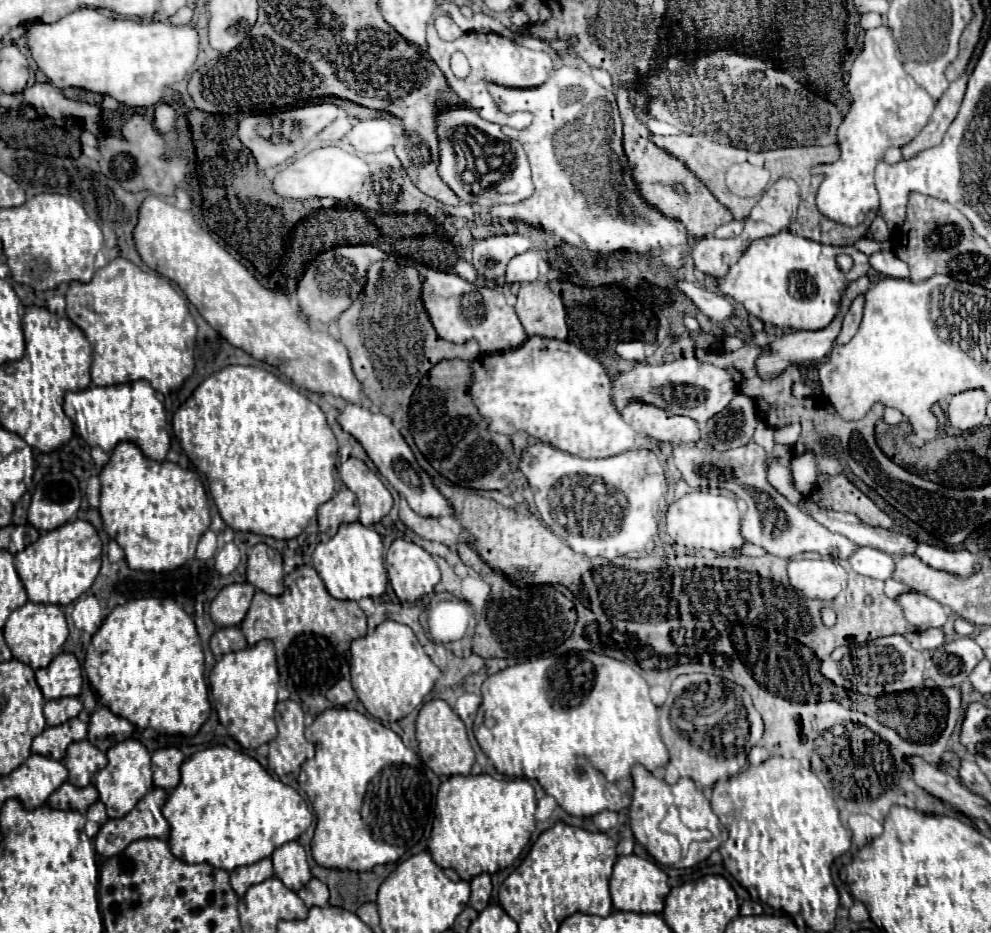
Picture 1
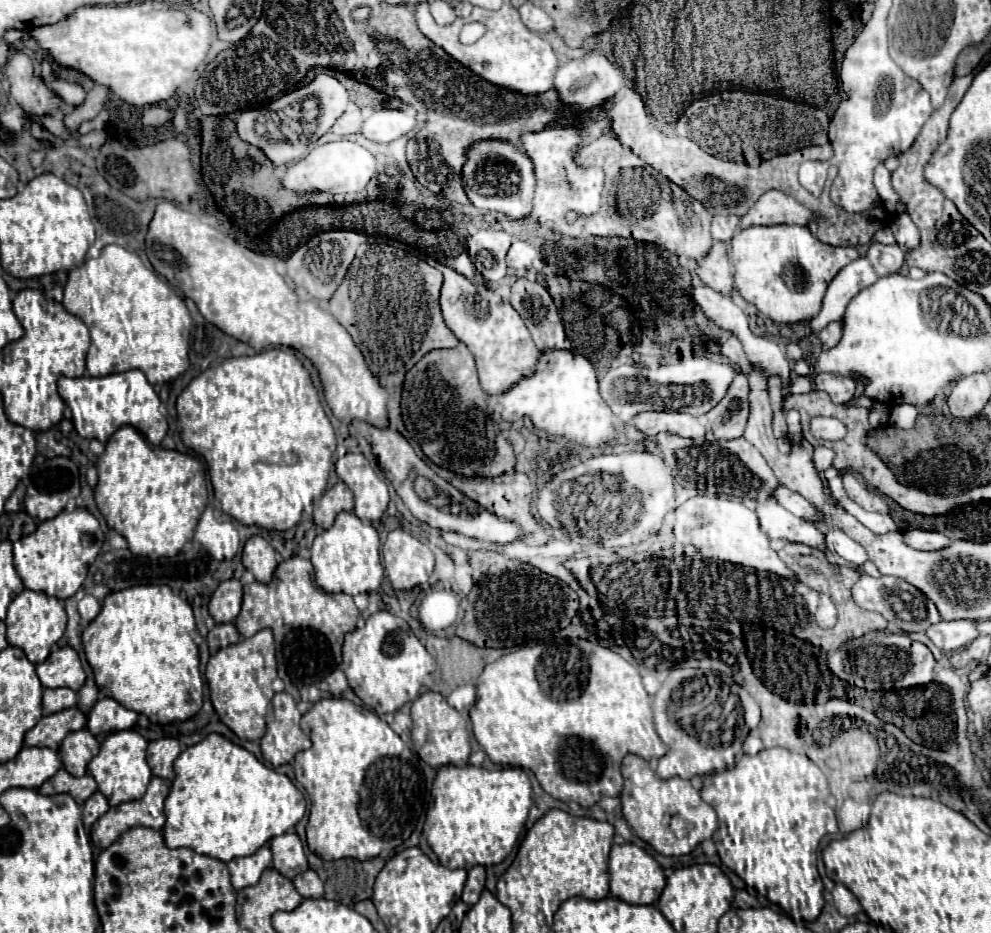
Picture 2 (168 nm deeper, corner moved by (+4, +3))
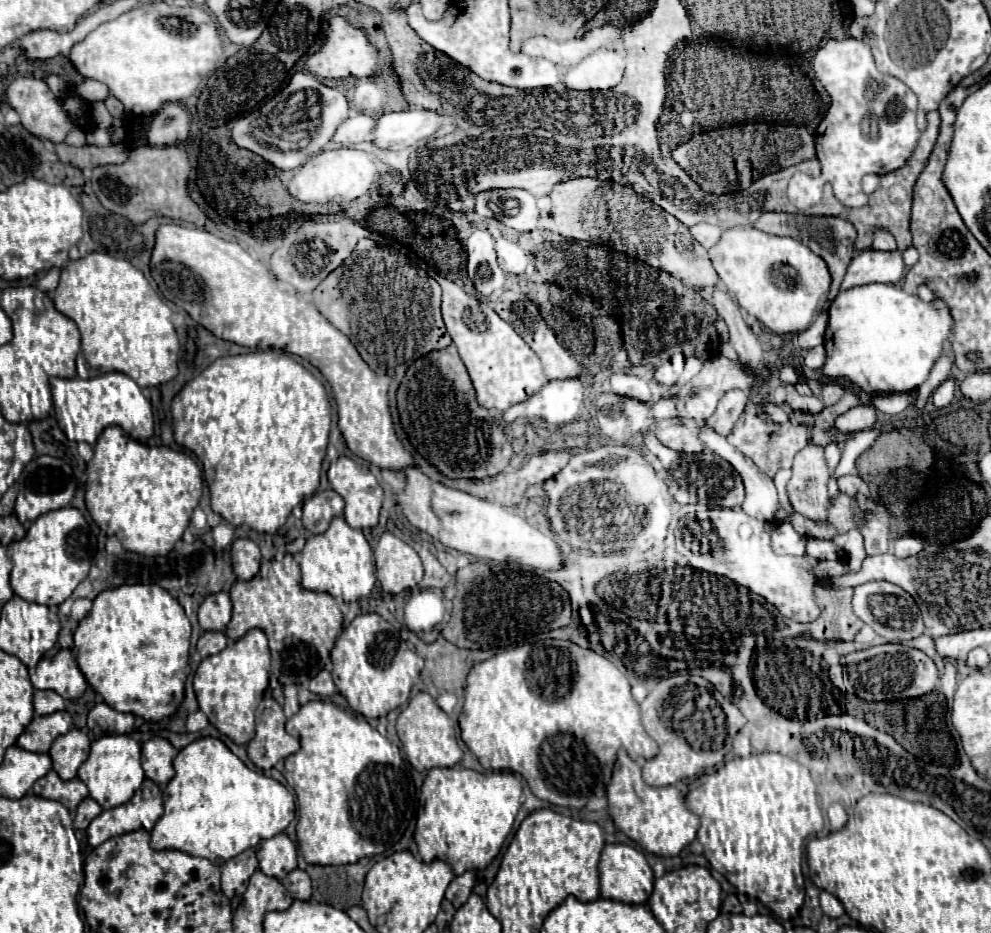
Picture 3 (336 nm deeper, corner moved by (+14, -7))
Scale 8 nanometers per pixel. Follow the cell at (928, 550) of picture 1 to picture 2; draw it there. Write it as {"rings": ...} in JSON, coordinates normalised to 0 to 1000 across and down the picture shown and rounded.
{"rings":[[[921,567],[921,569],[915,569],[911,573],[911,578],[917,586],[927,588],[927,591],[948,591],[948,588],[954,588],[956,584],[960,584],[960,578],[954,576],[952,571],[946,571],[946,569]]]}

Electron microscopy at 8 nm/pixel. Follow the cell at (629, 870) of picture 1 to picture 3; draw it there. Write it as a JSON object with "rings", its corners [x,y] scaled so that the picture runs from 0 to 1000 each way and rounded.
{"rings":[[[617,904],[617,906],[610,906],[610,910],[606,912],[604,946],[606,946],[606,961],[645,970],[645,968],[653,968],[659,955],[661,942],[651,916],[645,910],[629,904]]]}

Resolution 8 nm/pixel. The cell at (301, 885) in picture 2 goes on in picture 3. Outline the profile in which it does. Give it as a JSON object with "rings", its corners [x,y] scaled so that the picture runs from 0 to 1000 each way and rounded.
{"rings":[[[296,931],[288,942],[286,949],[290,951],[290,955],[294,957],[296,964],[304,964],[304,966],[312,966],[314,961],[314,942],[308,934],[304,931]]]}

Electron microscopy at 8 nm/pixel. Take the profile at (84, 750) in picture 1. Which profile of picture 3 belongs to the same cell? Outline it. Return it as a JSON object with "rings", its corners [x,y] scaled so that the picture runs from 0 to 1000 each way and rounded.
{"rings":[[[74,779],[66,788],[60,788],[49,803],[49,809],[53,814],[53,826],[58,826],[62,835],[74,835],[80,820],[90,811],[90,798],[92,794],[88,786],[78,779]]]}

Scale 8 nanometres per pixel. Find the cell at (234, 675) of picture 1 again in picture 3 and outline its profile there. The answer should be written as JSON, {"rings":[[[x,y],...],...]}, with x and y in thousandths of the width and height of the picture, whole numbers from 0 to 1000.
{"rings":[[[255,674],[255,676],[249,676],[243,685],[231,689],[227,698],[207,704],[201,717],[197,719],[195,737],[199,745],[201,760],[209,766],[215,779],[219,779],[225,788],[229,788],[239,798],[249,798],[257,788],[257,760],[271,734],[271,708],[273,708],[273,702],[269,693],[269,683],[263,674]]]}

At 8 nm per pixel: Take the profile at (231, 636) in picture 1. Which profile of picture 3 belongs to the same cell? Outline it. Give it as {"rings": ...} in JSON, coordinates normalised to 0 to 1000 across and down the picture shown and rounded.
{"rings":[[[217,676],[203,678],[201,689],[199,689],[199,698],[203,700],[203,704],[217,702],[217,700],[225,698],[227,693],[229,693],[229,681],[227,678],[217,678]]]}

